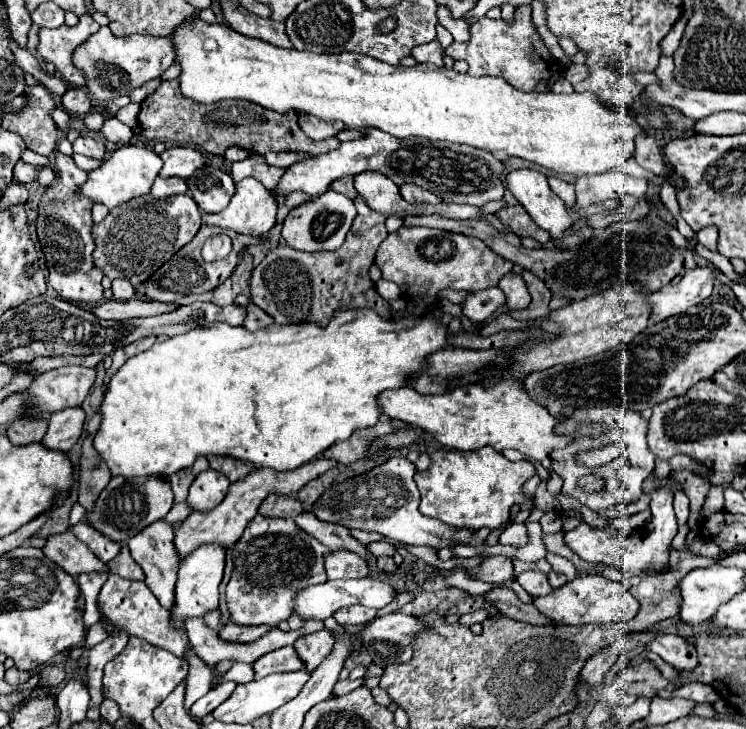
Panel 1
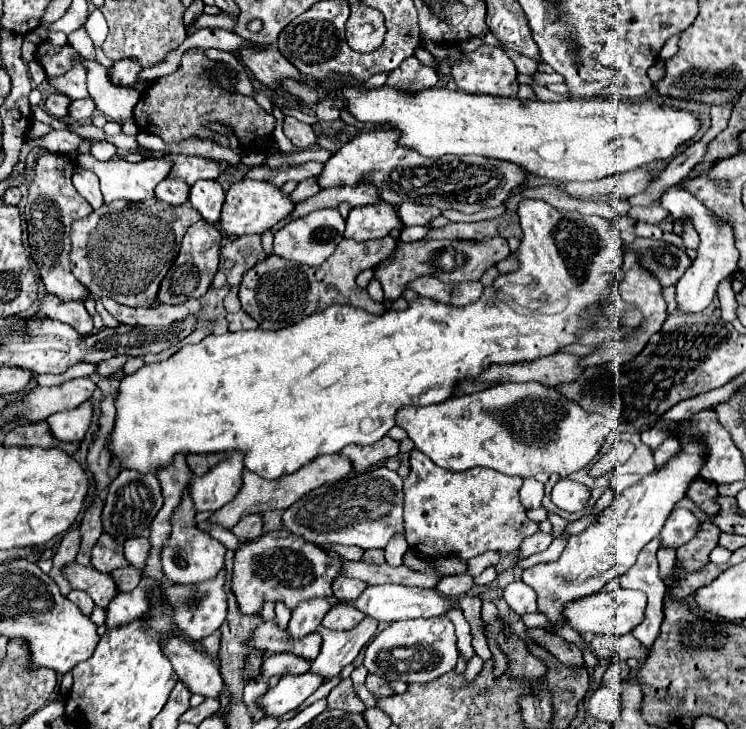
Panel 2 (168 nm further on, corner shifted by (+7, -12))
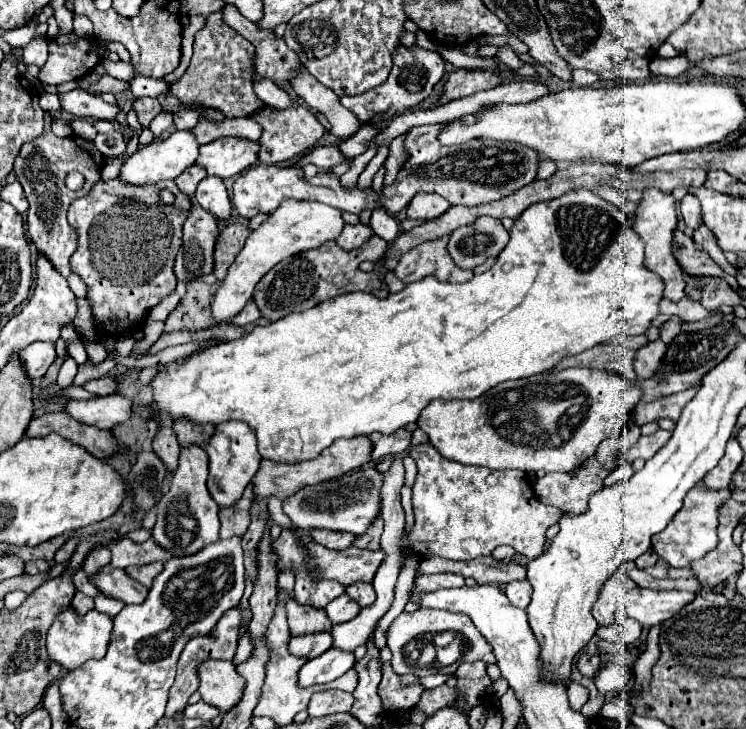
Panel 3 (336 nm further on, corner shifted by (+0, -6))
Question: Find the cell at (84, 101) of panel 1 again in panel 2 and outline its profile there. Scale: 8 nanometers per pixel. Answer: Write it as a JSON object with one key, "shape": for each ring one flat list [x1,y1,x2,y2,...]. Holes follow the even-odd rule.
{"shape":[[87,98,87,100,73,100,71,106,69,106,69,118,79,120,79,122,91,118,93,112,95,112,95,104,93,104,91,98]]}

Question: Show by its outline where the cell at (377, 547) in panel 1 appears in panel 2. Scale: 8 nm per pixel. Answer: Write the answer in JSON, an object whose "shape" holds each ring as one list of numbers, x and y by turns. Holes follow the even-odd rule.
{"shape":[[335,546,333,550,339,556,343,556,345,560,361,560,361,556,363,556,363,550,357,548,357,546]]}

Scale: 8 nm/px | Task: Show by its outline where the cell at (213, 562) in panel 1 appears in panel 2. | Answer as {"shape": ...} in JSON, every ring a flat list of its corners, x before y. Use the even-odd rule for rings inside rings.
{"shape":[[183,496,181,506,177,508,173,516,173,532,161,550,161,562,163,562,163,574,167,576,169,582,173,584,185,584,185,586,195,586,207,580,213,580,221,570,223,570,223,556,225,556,225,546,211,538,207,532,201,532,195,526,195,510,189,500,189,496]]}

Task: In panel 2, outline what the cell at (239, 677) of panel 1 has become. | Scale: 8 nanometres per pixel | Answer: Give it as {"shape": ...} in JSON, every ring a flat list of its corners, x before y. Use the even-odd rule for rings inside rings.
{"shape":[[261,676,253,678,253,680,247,680,245,690,243,690,243,702,245,702,245,706,255,704,255,698,259,698,267,688,269,688,269,682,265,678,261,678]]}

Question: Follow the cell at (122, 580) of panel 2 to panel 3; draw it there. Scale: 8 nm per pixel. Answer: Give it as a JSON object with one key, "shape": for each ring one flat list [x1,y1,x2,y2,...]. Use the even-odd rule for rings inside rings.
{"shape":[[152,562,152,564,144,564,144,566,128,566,126,572,128,576,132,576,134,580,142,582,144,586,152,586,156,574,160,574,164,570,164,564,162,562]]}

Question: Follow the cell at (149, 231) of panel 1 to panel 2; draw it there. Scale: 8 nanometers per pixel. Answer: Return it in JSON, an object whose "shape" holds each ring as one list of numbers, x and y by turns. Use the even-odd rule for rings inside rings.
{"shape":[[151,198,145,202,117,200,103,204,91,216,71,226,71,270,89,292,113,292,111,298,119,304,151,306,163,276,177,258,187,228,197,220,201,216,189,202,169,206]]}

